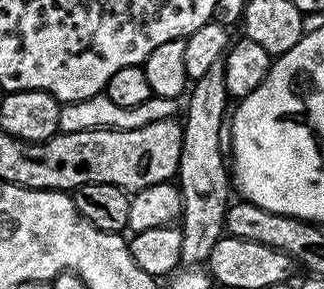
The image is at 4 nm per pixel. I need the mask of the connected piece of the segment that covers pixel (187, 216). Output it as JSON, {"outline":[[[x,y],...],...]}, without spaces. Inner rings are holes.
{"outline":[[[224,62],[211,65],[203,77],[195,80],[188,99],[189,104],[183,107],[185,132],[175,182],[181,191],[181,263],[186,267],[197,267],[208,260],[211,249],[215,249],[217,242],[223,238],[225,214],[231,202],[231,171],[227,166],[226,152],[225,155],[221,152],[221,126],[224,123],[226,126],[231,111]]]}

